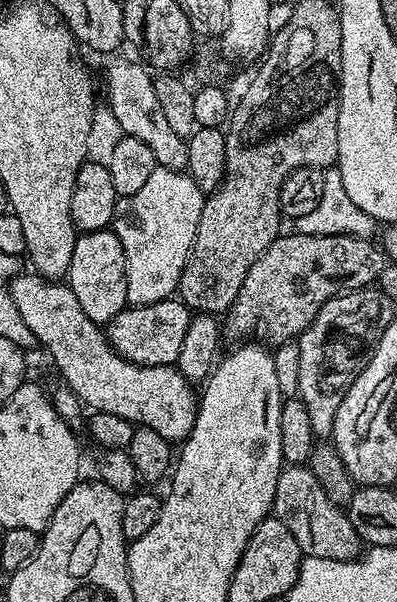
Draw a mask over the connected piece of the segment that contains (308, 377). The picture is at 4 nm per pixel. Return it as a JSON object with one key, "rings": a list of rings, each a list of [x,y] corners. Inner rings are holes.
{"rings":[[[318,312],[314,320],[299,336],[298,348],[298,397],[306,404],[306,413],[310,415],[310,428],[314,428],[317,439],[324,440],[331,435],[334,420],[338,416],[338,408],[342,408],[342,400],[354,384],[354,380],[364,371],[366,364],[372,359],[372,351],[380,332],[375,334],[349,334],[340,331],[324,334],[324,314]]]}

